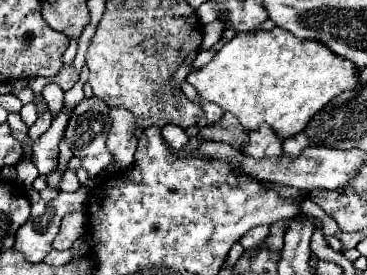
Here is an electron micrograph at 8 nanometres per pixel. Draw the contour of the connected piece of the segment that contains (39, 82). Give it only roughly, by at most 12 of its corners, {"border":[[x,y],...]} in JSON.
{"border":[[41,76],[31,78],[28,86],[35,93],[33,101],[38,116],[42,114],[40,104],[42,89],[49,80]]}

